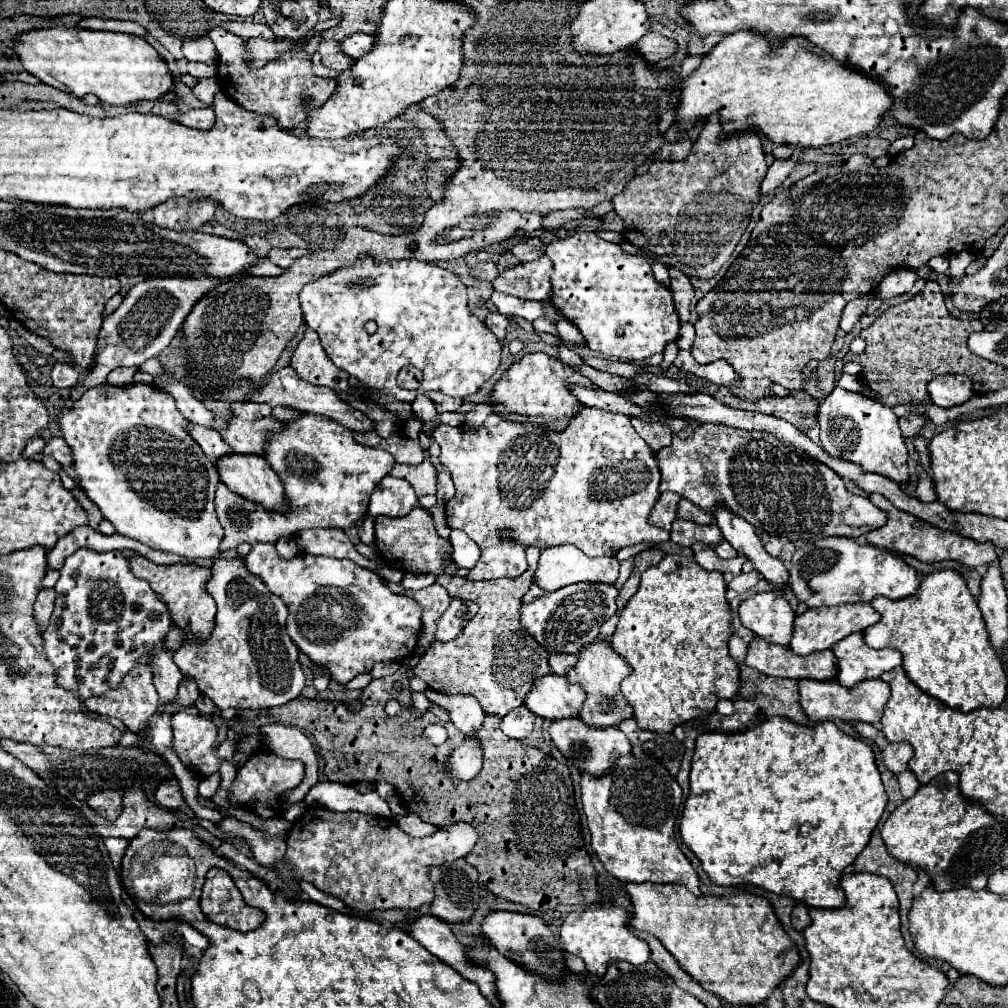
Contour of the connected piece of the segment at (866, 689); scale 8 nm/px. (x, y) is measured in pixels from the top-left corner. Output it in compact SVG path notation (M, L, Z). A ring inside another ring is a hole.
M877 678L877 680L865 680L865 682L857 684L857 688L845 688L845 686L837 684L835 680L829 680L829 682L801 680L799 694L801 694L801 706L813 722L843 720L843 722L879 724L881 716L883 716L883 708L889 700L889 684L885 684L881 678Z

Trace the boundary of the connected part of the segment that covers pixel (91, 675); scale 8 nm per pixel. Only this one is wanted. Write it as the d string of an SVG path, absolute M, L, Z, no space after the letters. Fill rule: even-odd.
M89 548L77 550L65 560L61 578L55 584L55 592L55 610L51 614L47 630L43 632L43 648L49 656L49 662L57 668L57 684L61 684L61 688L69 692L75 692L81 702L91 696L101 696L103 692L109 692L109 688L117 688L117 684L121 684L121 680L133 670L133 666L137 666L139 658L147 656L153 646L159 644L165 634L175 628L167 604L151 590L147 580L133 576L127 558L117 550L103 554ZM95 590L101 592L99 602L93 598Z

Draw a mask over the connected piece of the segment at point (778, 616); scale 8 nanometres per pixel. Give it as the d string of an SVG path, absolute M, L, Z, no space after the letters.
M763 592L743 600L739 606L739 618L745 628L767 642L789 646L793 638L795 612L781 594Z

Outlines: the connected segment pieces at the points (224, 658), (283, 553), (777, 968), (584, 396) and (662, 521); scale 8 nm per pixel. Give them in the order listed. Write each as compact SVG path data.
M235 556L231 560L217 558L211 566L211 580L207 582L207 592L217 602L215 614L215 628L205 640L189 638L183 646L173 652L173 662L179 666L185 678L193 678L199 686L199 692L209 696L221 710L227 708L273 708L287 704L289 700L297 698L305 688L305 674L299 664L299 648L293 644L291 636L287 634L287 608L279 596L273 596L265 582L259 576L253 576L245 568L245 558Z
M283 536L281 540L277 540L275 548L277 548L279 556L285 558L285 560L291 560L293 556L299 554L299 546L297 546L297 542L295 542L293 536Z
M627 884L627 892L633 902L631 928L639 932L653 934L667 952L679 962L679 966L699 982L703 990L717 994L721 1000L739 1006L759 1006L771 996L771 992L787 978L799 964L799 952L787 932L781 928L773 906L753 894L733 894L733 896L701 896L695 898L681 884Z
M573 386L571 392L577 396L577 400L581 400L581 404L585 406L593 406L599 410L609 410L609 412L619 412L625 414L629 418L639 418L643 416L643 410L637 404L631 404L627 400L623 400L619 394L615 392L603 392L603 390L589 390L589 388L581 388L581 386Z
M663 492L661 498L657 500L655 508L649 514L649 524L663 528L663 530L671 530L671 524L677 518L679 500L681 500L681 496L677 496L675 492Z

